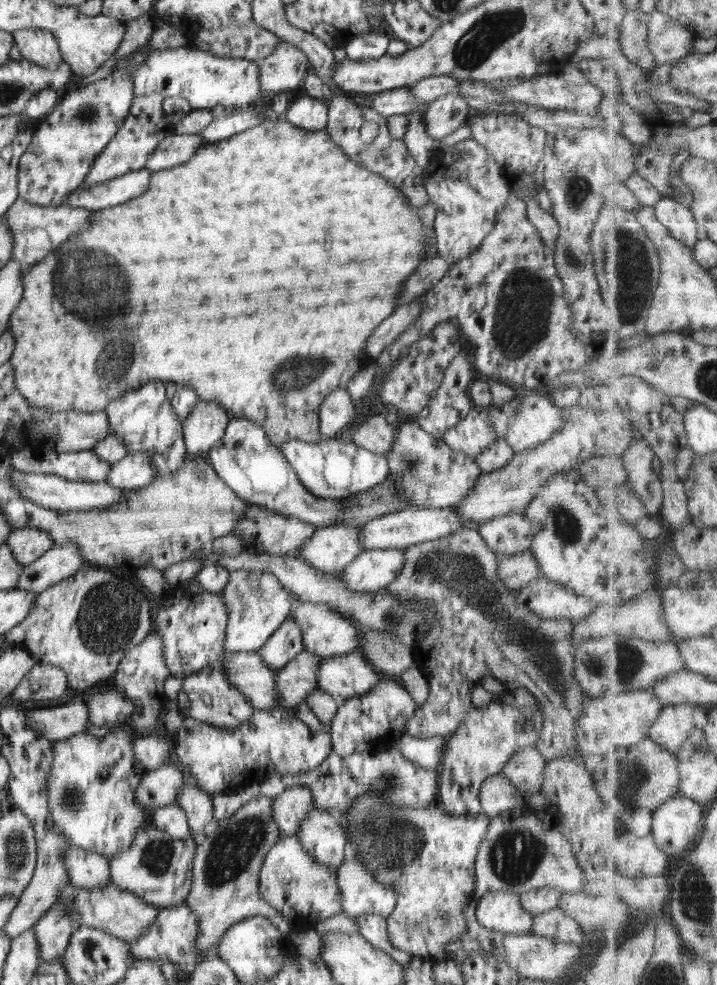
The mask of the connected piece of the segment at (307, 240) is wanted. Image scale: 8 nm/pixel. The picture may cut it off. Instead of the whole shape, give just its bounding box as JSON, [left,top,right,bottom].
[7,118,436,447]

